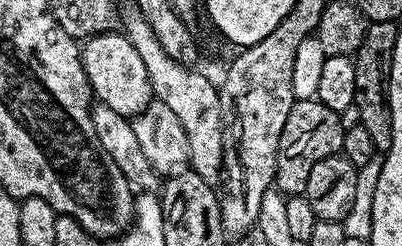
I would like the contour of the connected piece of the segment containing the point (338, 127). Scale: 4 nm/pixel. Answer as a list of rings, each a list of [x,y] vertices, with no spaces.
[[[317,97],[294,102],[288,113],[288,121],[284,121],[284,133],[280,133],[274,170],[274,187],[277,190],[287,197],[306,194],[308,176],[316,166],[316,161],[324,161],[324,157],[339,154],[342,150],[346,132],[342,119],[339,112],[328,109],[328,105],[324,105]]]

